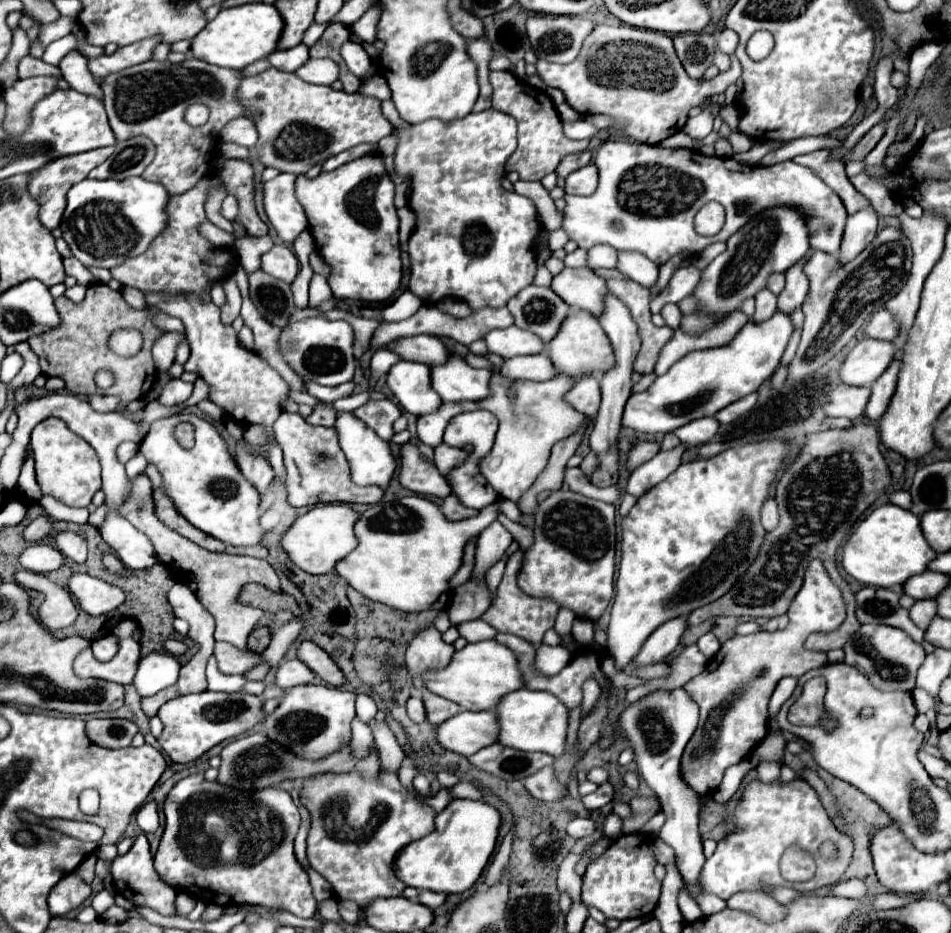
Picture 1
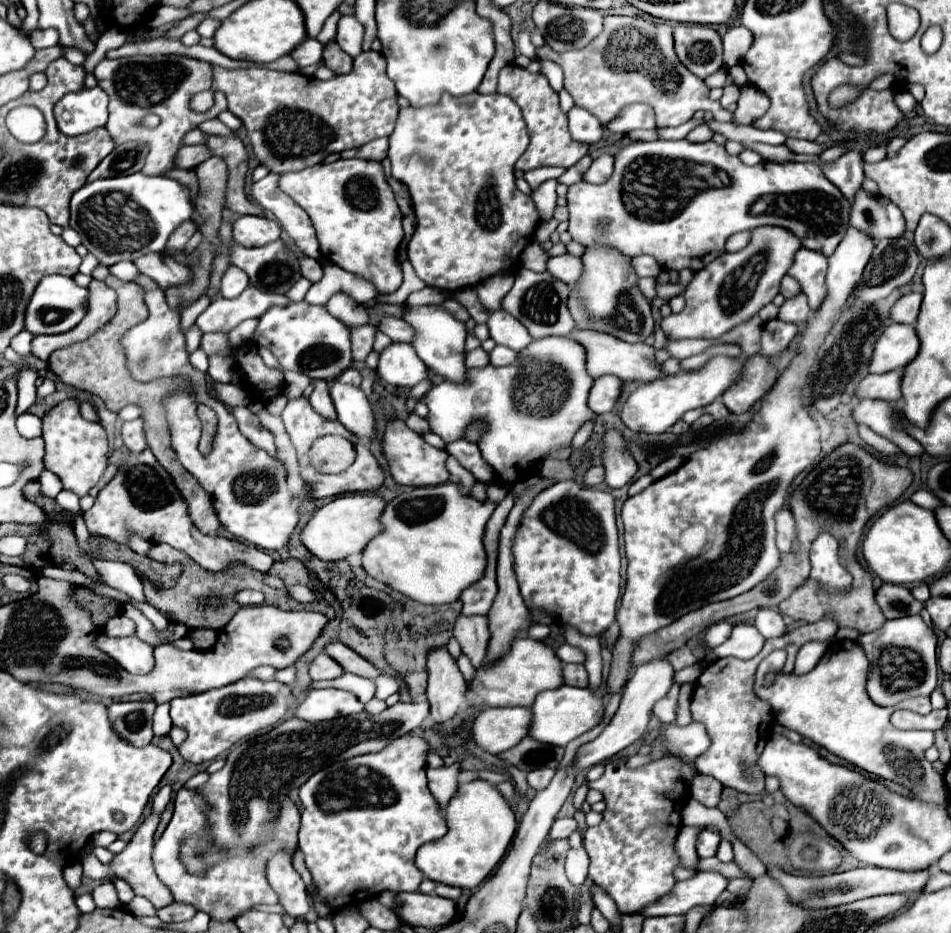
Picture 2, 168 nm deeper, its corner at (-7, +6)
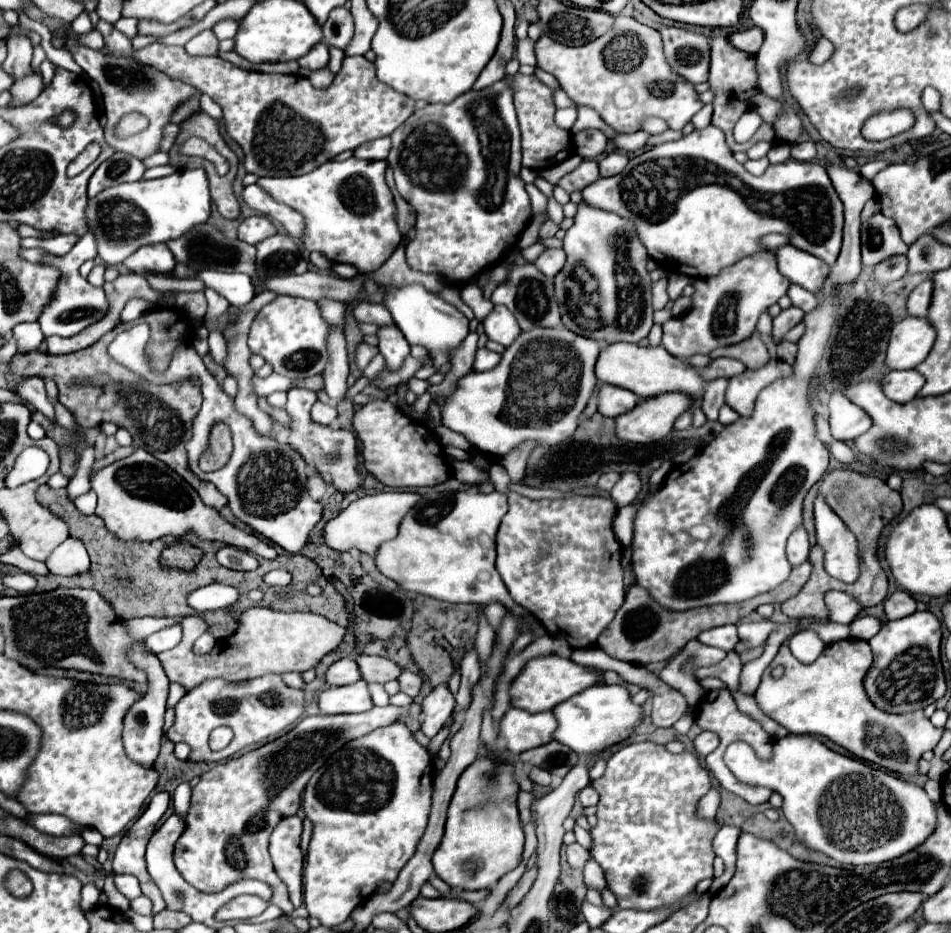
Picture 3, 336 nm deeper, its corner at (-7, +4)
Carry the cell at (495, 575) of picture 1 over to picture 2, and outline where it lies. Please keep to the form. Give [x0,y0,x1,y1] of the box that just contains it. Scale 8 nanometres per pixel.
[467,637,563,708]

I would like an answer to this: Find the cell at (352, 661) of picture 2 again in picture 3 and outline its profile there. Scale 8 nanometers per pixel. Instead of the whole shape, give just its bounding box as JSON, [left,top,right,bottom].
[355,655,403,683]

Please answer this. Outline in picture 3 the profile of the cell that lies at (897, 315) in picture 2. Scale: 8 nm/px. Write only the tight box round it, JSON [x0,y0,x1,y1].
[907,279,933,317]

